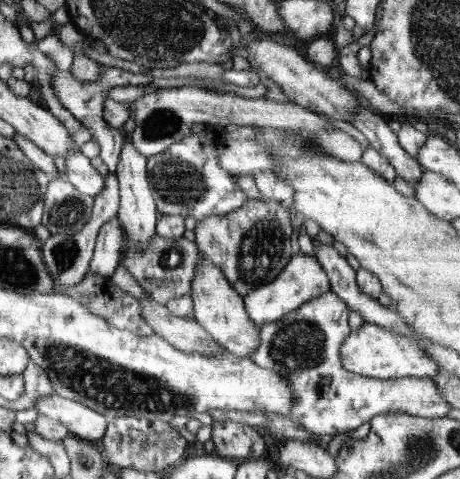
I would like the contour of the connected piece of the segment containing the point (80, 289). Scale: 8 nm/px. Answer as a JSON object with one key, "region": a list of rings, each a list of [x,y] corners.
{"region":[[[87,274],[75,287],[61,287],[54,281],[54,291],[67,296],[76,297],[81,304],[88,306],[88,311],[105,318],[120,330],[133,331],[139,335],[150,336],[154,329],[145,321],[142,314],[142,305],[135,298],[131,298],[123,289],[117,289],[111,279],[99,279]]]}

